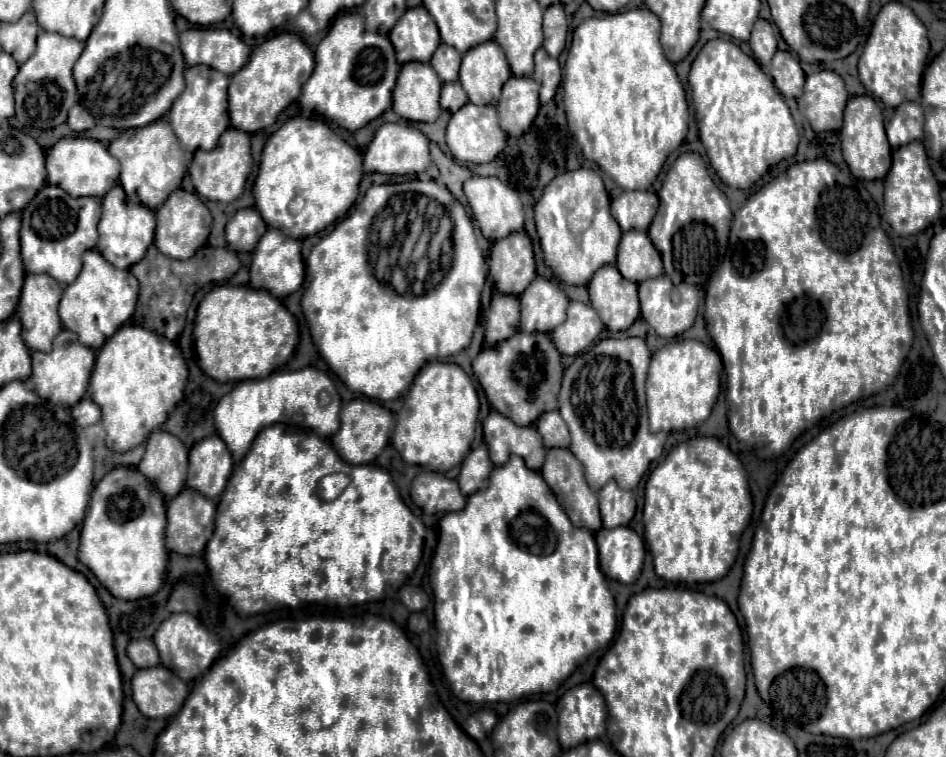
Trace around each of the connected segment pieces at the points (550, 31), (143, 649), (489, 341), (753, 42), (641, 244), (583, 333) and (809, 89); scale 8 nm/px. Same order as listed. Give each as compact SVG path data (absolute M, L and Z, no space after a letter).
M552 5L544 11L544 49L548 55L558 57L566 47L568 21L562 5Z
M134 639L134 641L130 641L130 645L128 645L128 657L132 659L132 663L138 669L156 667L160 663L158 649L152 643L152 639Z
M494 293L492 305L486 313L486 345L496 345L512 337L520 323L520 301L514 295Z
M758 19L756 21L756 27L752 29L752 37L750 37L750 49L752 49L752 55L754 59L768 67L774 53L776 53L776 37L774 37L774 31L772 31L772 25L764 19Z
M628 231L618 245L618 269L624 279L642 283L664 273L660 253L652 245L648 233Z
M570 301L568 317L560 327L556 327L556 331L552 331L552 341L562 355L578 355L594 343L602 329L604 325L594 307Z
M820 71L806 79L804 95L798 99L798 109L816 133L838 131L842 127L846 101L848 91L844 79L834 71Z

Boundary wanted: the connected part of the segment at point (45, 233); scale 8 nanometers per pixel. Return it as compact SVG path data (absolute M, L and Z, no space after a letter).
M46 185L22 211L20 245L26 271L48 273L58 283L70 285L82 269L80 255L96 247L98 221L100 221L98 199L72 199L64 189Z

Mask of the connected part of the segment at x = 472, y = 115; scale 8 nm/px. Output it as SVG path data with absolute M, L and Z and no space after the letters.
M466 103L460 111L452 113L452 119L446 127L446 143L454 159L462 163L490 163L506 145L506 135L500 129L496 107Z

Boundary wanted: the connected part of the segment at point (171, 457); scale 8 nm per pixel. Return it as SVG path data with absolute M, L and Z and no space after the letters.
M154 431L148 437L146 453L138 463L138 471L152 481L162 495L172 499L184 487L186 465L188 449L184 443L166 431Z

